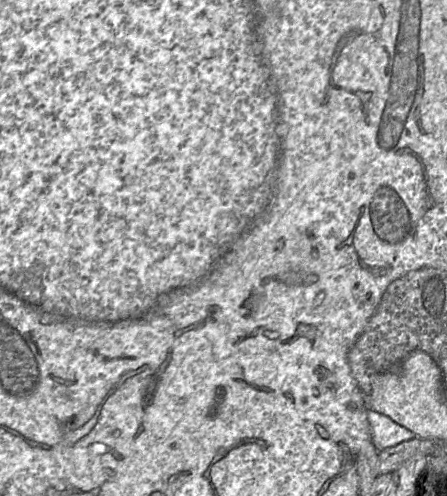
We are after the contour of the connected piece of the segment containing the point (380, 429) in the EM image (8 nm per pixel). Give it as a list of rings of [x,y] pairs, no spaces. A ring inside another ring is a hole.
[[[367,407],[367,419],[371,429],[371,439],[378,452],[417,437],[411,430],[370,407]]]

